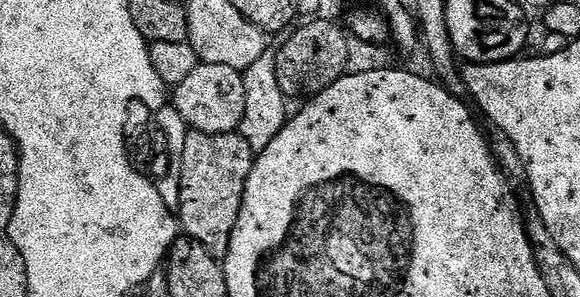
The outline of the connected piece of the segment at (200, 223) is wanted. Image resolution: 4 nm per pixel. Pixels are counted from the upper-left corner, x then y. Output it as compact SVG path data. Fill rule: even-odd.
M189 130L182 154L178 223L183 234L199 241L214 258L223 260L230 249L234 225L242 209L242 197L254 154L239 133L211 135Z

